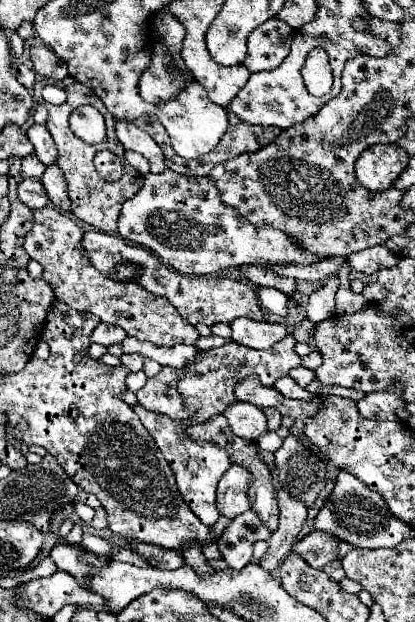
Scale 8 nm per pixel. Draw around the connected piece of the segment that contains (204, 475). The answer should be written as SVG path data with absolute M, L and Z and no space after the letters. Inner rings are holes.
M135 404L131 406L133 412L139 416L139 420L143 422L143 426L147 428L147 432L153 436L155 444L159 446L159 450L163 452L165 460L169 462L175 480L177 480L177 488L185 500L185 504L191 508L191 512L205 524L205 526L213 526L219 518L219 512L215 508L215 488L219 478L227 472L227 468L231 466L227 452L223 452L221 448L207 444L207 442L191 442L189 436L185 436L185 422L167 418L165 414L155 414L145 410L143 406Z

